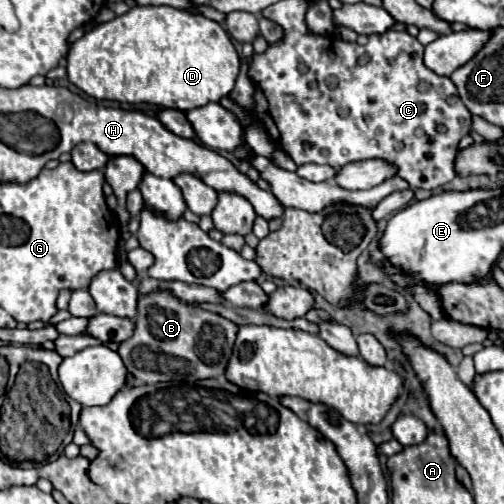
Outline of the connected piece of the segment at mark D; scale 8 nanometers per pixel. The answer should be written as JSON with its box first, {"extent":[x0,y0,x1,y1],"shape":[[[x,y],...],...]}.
{"extent":[67,7,239,109],"shape":[[[131,7],[113,21],[95,25],[67,51],[67,79],[97,101],[189,109],[219,103],[235,87],[239,55],[225,29],[175,7]]]}

